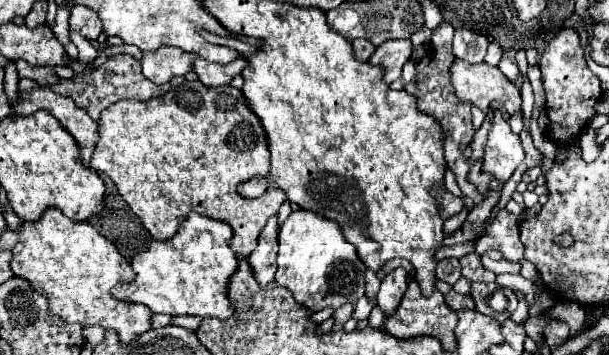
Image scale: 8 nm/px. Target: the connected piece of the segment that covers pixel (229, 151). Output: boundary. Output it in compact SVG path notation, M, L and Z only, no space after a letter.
M184 82L160 98L140 100L119 100L100 114L100 140L92 156L92 168L110 176L122 198L128 202L132 212L142 220L154 240L170 240L178 226L188 218L192 210L222 220L232 226L232 250L238 258L248 258L258 236L264 230L270 216L278 214L278 208L286 202L280 192L266 192L260 198L244 198L236 192L240 184L254 176L268 176L270 170L270 150L266 132L260 118L252 112L242 90L232 86L208 88L202 82Z

